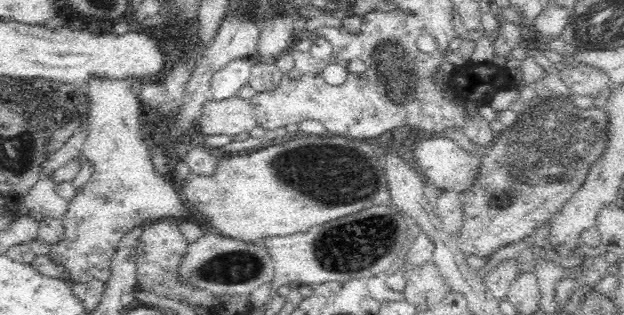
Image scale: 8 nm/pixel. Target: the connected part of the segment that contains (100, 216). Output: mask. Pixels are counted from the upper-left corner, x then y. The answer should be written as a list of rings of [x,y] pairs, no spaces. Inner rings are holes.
[[[92,79],[86,88],[91,108],[88,138],[81,156],[92,163],[94,172],[69,201],[66,217],[62,220],[64,236],[50,246],[47,255],[69,273],[71,284],[107,282],[118,244],[134,227],[162,219],[180,221],[191,215],[170,177],[160,175],[152,165],[152,147],[145,143],[144,107],[137,92],[131,90],[131,82],[131,79]]]

